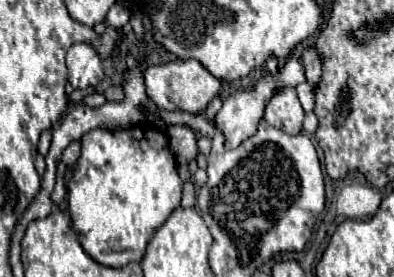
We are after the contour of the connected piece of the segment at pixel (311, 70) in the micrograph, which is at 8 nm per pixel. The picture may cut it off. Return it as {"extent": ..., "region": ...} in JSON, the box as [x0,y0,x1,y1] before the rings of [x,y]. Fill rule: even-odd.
{"extent":[300,46,322,86],"region":[[[304,46],[302,54],[300,54],[300,62],[304,62],[306,82],[310,86],[316,86],[320,82],[320,76],[322,76],[322,62],[320,62],[320,58],[316,58],[316,54],[312,54],[312,50],[308,50],[308,46]]]}

